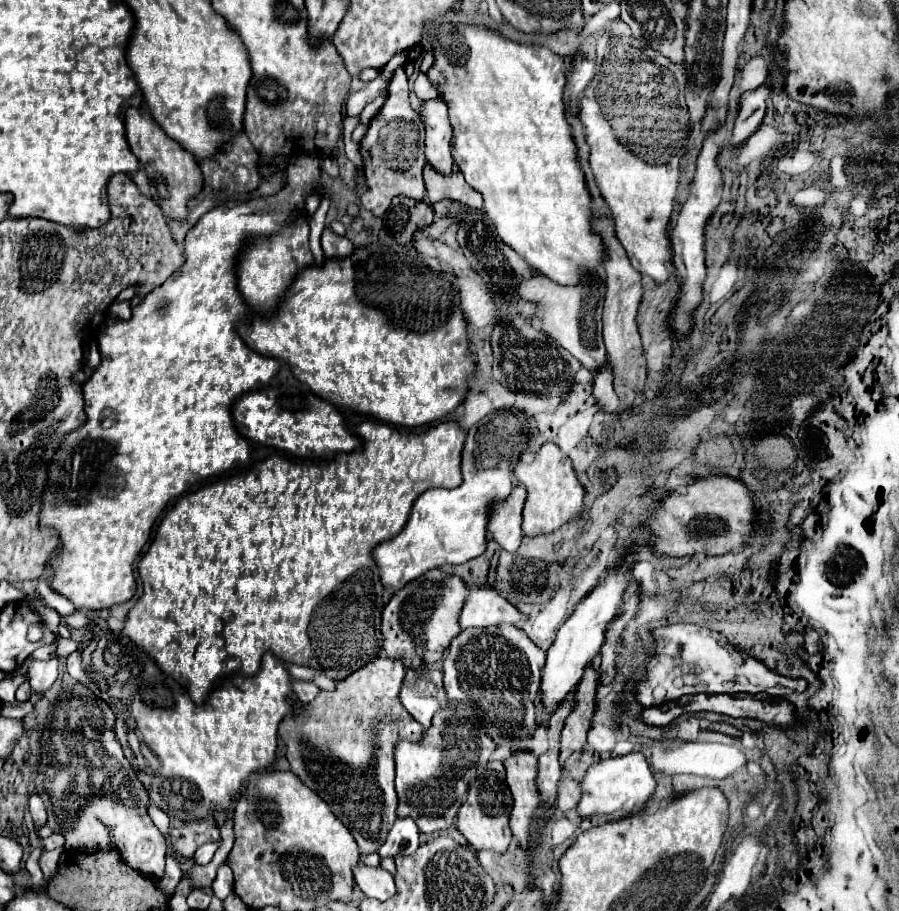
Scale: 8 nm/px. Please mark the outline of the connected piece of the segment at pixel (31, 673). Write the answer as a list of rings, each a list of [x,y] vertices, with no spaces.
[[[28,658],[28,678],[34,692],[46,692],[58,676],[58,660],[52,658],[48,662]]]

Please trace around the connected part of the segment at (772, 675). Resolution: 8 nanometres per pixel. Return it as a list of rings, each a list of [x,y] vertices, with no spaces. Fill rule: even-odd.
[[[670,624],[654,630],[656,638],[656,658],[648,662],[648,674],[638,684],[636,700],[642,706],[658,706],[666,700],[676,700],[688,694],[770,694],[770,696],[788,696],[794,692],[804,692],[808,682],[802,678],[780,676],[766,666],[762,666],[756,658],[734,650],[728,640],[708,628],[700,628],[694,624]]]

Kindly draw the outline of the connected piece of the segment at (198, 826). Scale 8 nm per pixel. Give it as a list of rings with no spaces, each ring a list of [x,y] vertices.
[[[200,820],[200,822],[184,824],[184,826],[170,830],[172,846],[182,856],[194,856],[198,846],[202,846],[204,842],[214,842],[218,838],[220,838],[220,832],[214,820]]]

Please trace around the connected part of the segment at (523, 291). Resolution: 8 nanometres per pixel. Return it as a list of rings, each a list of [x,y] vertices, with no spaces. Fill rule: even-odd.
[[[538,276],[538,278],[532,278],[532,280],[520,282],[518,292],[520,292],[520,296],[524,300],[540,304],[542,330],[546,334],[550,334],[554,340],[558,340],[558,344],[564,346],[576,360],[580,360],[582,366],[588,372],[596,374],[596,372],[600,372],[606,366],[608,354],[604,350],[604,344],[598,350],[590,350],[590,348],[586,348],[582,344],[582,326],[580,326],[580,320],[582,320],[582,302],[588,296],[588,286],[558,286],[552,280],[548,280],[546,276]]]

